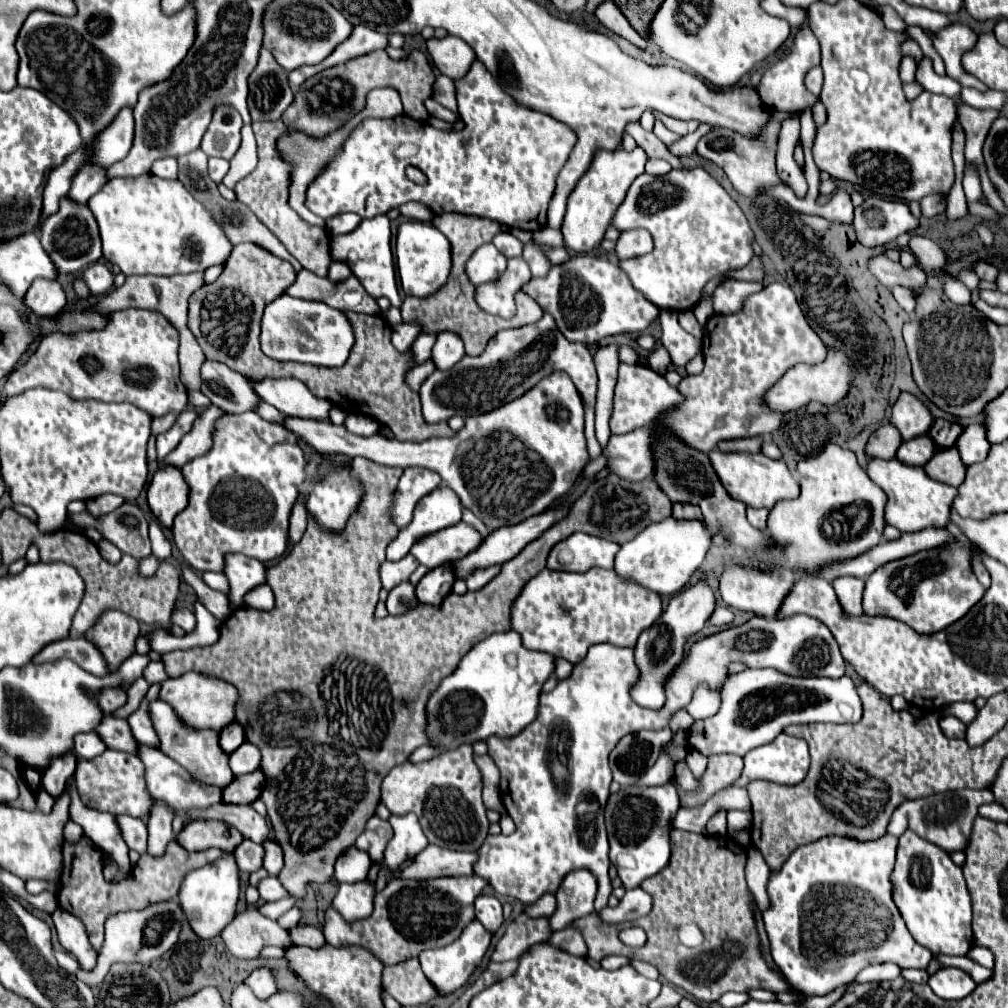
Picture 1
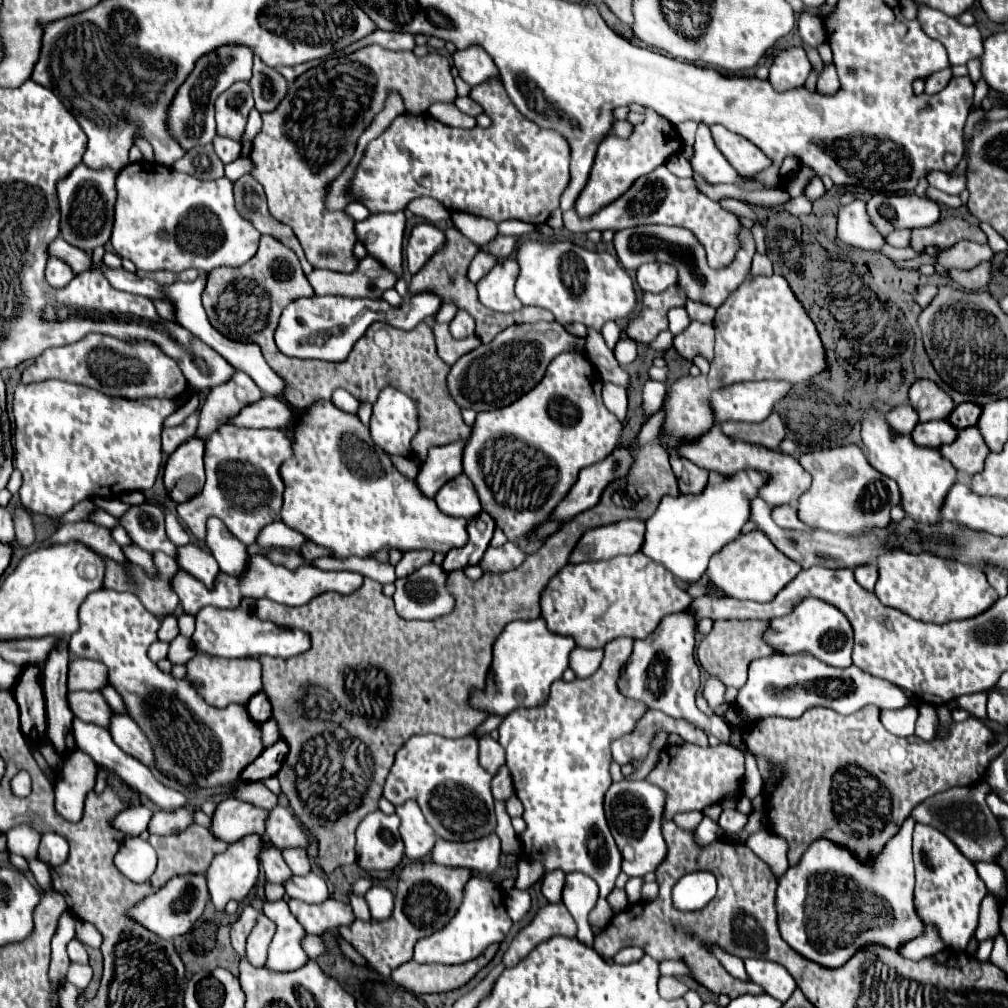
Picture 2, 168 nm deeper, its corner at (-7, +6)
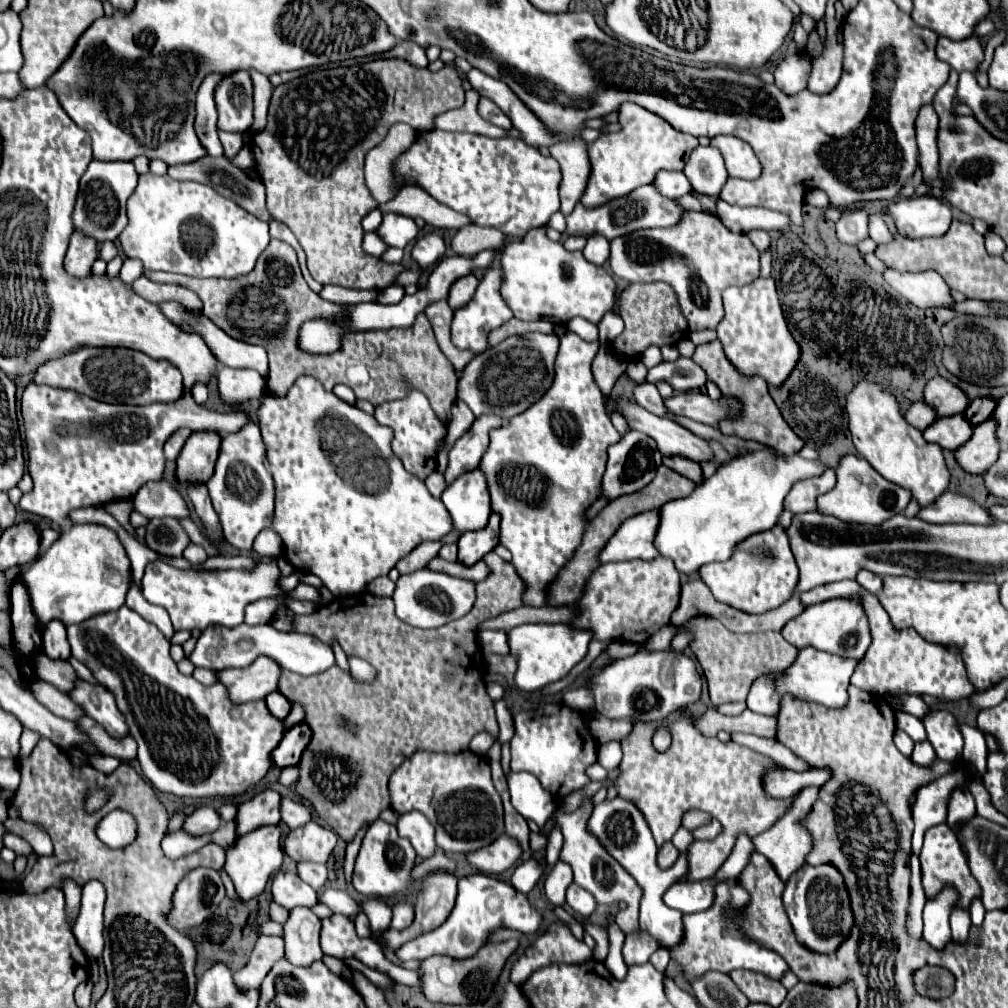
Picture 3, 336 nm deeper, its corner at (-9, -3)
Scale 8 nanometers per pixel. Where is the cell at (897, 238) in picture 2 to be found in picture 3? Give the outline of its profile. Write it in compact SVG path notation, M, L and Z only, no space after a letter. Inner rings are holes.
M870 214L870 222L868 222L868 234L874 242L890 242L892 234L888 232L888 228L884 226L884 222L880 220L878 214Z

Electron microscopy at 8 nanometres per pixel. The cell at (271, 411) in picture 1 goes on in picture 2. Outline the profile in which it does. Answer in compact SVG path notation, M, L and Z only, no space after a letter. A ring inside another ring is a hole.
M236 371L226 385L218 385L208 393L204 405L200 407L200 423L194 437L208 441L218 427L226 425L226 421L236 417L246 405L260 399L262 391L258 385L246 373Z

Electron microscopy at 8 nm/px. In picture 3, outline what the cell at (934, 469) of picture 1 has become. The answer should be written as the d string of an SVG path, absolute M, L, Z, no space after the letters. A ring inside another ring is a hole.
M990 418L974 426L972 438L956 450L958 464L970 474L986 472L1000 454L1000 442L996 438L996 420Z

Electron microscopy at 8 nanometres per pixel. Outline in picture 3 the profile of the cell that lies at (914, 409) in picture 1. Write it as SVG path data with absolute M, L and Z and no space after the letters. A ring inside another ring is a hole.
M934 376L924 390L924 400L934 406L936 416L952 416L962 414L970 404L968 394L942 376Z

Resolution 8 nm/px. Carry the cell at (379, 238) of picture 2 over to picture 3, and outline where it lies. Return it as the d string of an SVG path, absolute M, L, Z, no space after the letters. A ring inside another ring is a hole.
M384 214L382 226L378 228L378 234L384 238L384 242L388 246L396 246L396 248L404 248L408 242L412 242L418 234L418 226L414 222L414 218L410 216L402 216L402 214Z

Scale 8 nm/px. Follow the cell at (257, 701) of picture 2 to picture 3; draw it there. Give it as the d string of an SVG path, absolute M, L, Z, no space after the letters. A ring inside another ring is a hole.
M280 692L268 694L266 704L268 704L268 710L270 710L276 718L280 718L280 720L284 720L284 718L290 714L290 708L292 708L292 704L288 702L288 698L286 698L284 694L280 694Z

